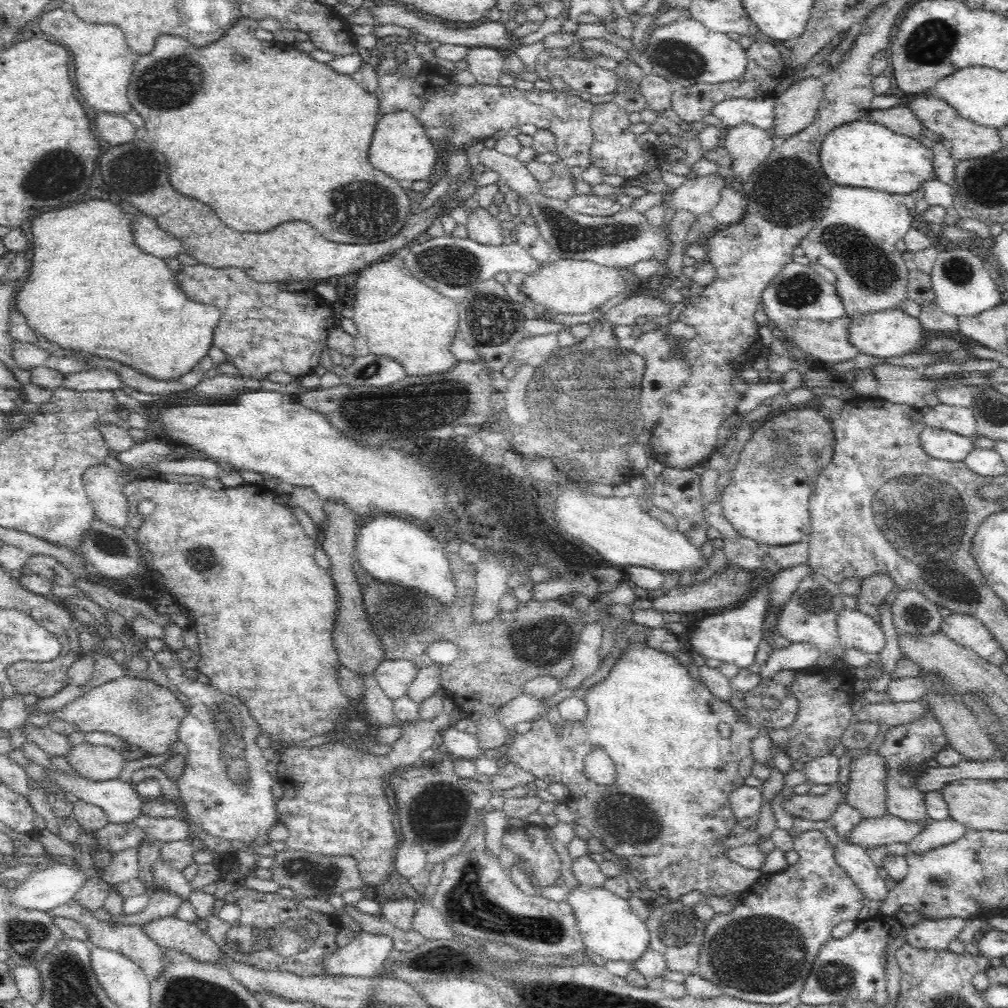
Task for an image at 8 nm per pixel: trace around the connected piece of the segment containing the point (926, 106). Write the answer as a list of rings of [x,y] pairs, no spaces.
[[[931,92],[915,98],[905,105],[912,109],[926,130],[930,130],[932,134],[942,138],[943,145],[956,160],[965,161],[971,158],[987,157],[1004,147],[998,134],[999,129],[993,126],[982,126],[964,118],[958,110],[952,108],[946,101],[936,98]]]

